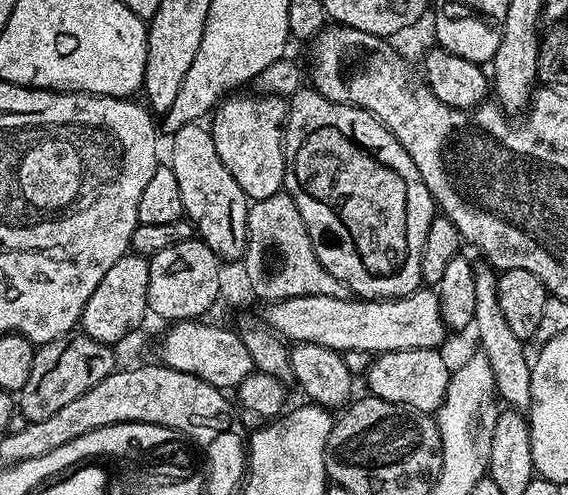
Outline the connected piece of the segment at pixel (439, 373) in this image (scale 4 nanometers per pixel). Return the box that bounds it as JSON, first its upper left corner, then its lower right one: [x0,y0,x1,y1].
[367,349,451,415]

